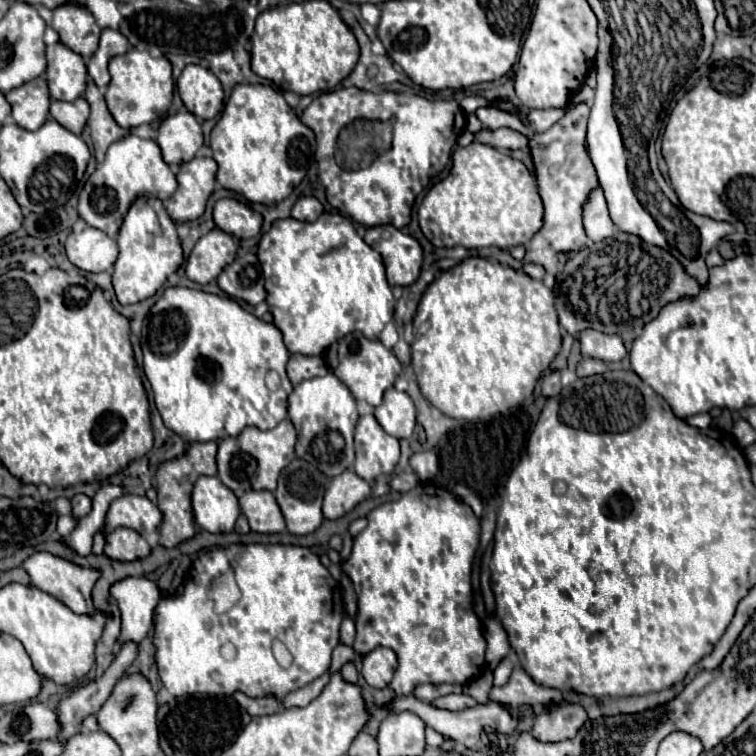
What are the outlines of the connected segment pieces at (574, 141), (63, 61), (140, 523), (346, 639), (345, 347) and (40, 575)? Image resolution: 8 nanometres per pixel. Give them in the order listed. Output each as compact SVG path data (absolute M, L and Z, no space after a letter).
M568 103L566 113L560 121L552 125L546 133L536 133L528 139L534 175L538 183L538 193L544 201L544 227L526 245L526 255L522 263L536 263L550 273L552 255L552 275L556 275L556 263L560 253L580 251L586 247L588 237L582 227L582 205L588 201L590 193L598 187L596 169L588 157L586 149L586 121L590 107L586 103Z
M62 43L48 45L48 69L46 69L48 89L54 99L74 101L86 89L86 65L84 59L70 51Z
M122 495L112 501L104 525L106 533L110 533L116 527L128 527L146 537L160 529L162 519L162 511L148 497Z
M350 615L344 617L342 627L340 627L340 641L344 645L352 645L354 643L354 619Z
M358 331L342 337L340 341L336 341L328 349L324 361L328 363L330 371L350 389L350 393L356 399L366 401L372 407L378 407L382 403L384 391L394 385L394 381L396 381L396 377L400 375L400 369L402 369L400 361L396 359L396 355L390 349L386 349L380 341L366 339Z
M34 553L22 563L22 567L26 569L32 585L36 585L38 589L60 599L74 613L92 613L94 611L92 587L98 579L98 569L82 569L80 565L74 565L72 561L66 561L66 559L56 557L52 553Z

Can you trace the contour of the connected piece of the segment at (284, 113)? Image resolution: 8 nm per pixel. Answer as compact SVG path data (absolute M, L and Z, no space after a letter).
M236 85L220 121L212 131L210 149L218 163L216 179L222 183L222 187L240 193L250 203L272 205L288 197L292 187L296 187L304 179L306 169L314 161L316 139L312 129L306 127L294 113L294 109L284 101L280 91L270 85Z

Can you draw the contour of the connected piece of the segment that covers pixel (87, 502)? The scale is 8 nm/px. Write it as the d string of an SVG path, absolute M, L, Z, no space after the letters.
M76 495L76 497L72 497L72 513L74 513L74 517L76 519L82 519L82 517L86 517L88 513L90 513L90 509L92 509L92 499L88 497L88 495Z

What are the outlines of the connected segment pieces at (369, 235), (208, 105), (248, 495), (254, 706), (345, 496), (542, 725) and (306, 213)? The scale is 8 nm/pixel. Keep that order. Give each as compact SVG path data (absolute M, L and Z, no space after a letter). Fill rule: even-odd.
M380 225L366 229L364 241L382 255L390 287L408 287L418 279L422 265L422 247L414 237L402 233L392 225ZM384 231L390 233L388 239L380 237Z
M186 65L178 79L178 93L190 113L198 119L212 119L220 113L224 91L218 77L200 65Z
M246 491L240 497L240 507L256 533L280 533L286 529L272 491Z
M236 693L234 699L252 715L272 715L280 709L278 701L274 697L262 697L262 699L252 699L252 697L246 697L244 693Z
M344 471L334 477L324 495L324 517L338 519L352 511L360 501L370 495L370 483L358 477L354 471Z
M568 705L568 707L556 707L548 713L536 715L532 735L542 743L554 743L572 739L578 729L586 723L588 715L582 705Z
M300 197L292 207L292 217L298 221L316 221L322 211L322 203L316 197Z

